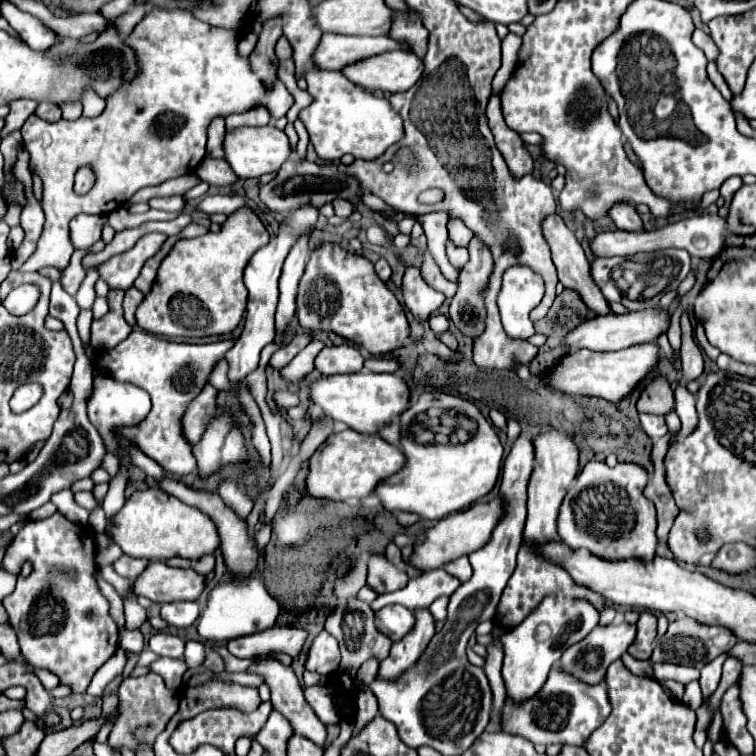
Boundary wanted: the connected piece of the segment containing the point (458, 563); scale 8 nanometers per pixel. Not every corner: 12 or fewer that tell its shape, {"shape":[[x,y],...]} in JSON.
{"shape":[[459,557],[445,565],[447,573],[461,581],[469,581],[473,575],[467,557]]}

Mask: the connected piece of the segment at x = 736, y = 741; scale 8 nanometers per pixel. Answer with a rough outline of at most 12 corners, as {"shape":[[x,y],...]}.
{"shape":[[739,687],[721,699],[723,731],[741,755],[753,753],[753,737],[745,731]]}

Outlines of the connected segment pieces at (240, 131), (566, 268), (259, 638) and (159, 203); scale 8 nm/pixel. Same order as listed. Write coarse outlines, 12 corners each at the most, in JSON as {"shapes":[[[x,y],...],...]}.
{"shapes":[[[273,125],[227,129],[225,161],[243,179],[291,155]],[[557,213],[543,233],[559,281],[600,315],[609,303],[589,275],[589,261]],[[273,627],[227,643],[235,657],[287,653],[297,659],[307,631]],[[179,195],[153,197],[147,201],[151,209],[177,213],[185,201]]]}

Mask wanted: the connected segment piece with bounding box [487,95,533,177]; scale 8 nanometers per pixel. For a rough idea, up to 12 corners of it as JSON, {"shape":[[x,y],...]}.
{"shape":[[499,95],[487,105],[489,129],[513,177],[533,173],[533,159],[501,115]]}

